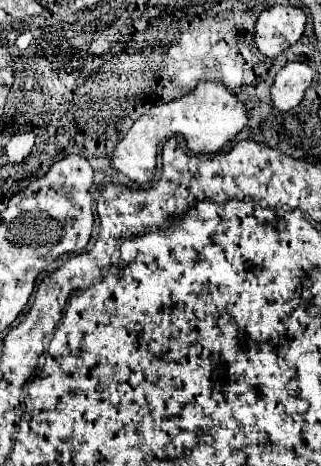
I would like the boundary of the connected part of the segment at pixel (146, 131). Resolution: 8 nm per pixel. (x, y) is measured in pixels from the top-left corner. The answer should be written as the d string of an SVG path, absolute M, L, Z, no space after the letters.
M198 82L198 86L180 100L152 106L144 116L140 116L122 142L116 146L112 164L116 170L126 174L136 184L148 184L154 178L157 147L170 136L186 136L188 148L196 154L216 154L228 142L232 142L242 128L248 124L248 110L238 102L224 84L220 82Z

